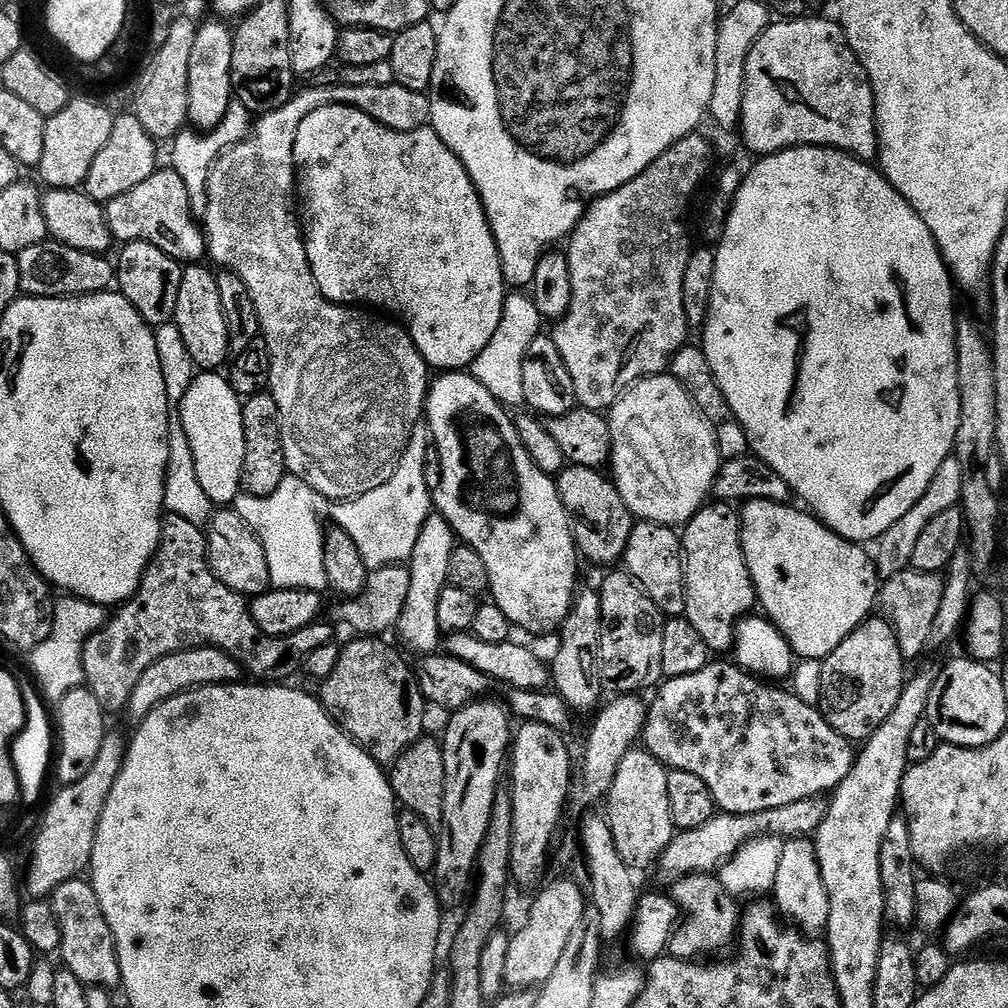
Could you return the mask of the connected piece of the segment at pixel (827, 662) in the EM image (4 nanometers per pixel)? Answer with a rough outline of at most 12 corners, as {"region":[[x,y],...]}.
{"region":[[863,620],[819,665],[818,707],[849,742],[890,718],[906,661]]}

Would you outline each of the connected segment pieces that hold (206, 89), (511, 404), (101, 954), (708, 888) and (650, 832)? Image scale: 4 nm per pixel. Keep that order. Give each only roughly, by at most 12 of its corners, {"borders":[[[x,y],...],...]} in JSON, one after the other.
{"borders":[[[211,18],[190,49],[188,124],[205,134],[234,103],[233,29]],[[508,294],[470,374],[505,409],[524,404],[522,362],[542,335],[531,295]],[[84,878],[50,903],[63,967],[86,986],[119,989],[116,943]],[[719,875],[671,885],[680,907],[668,952],[708,958],[737,943],[742,911]],[[618,762],[606,819],[622,862],[653,867],[678,831],[664,763]]]}

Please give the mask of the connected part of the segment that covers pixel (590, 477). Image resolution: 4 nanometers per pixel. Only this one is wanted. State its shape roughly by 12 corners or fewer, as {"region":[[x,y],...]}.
{"region":[[599,468],[555,477],[579,555],[623,561],[634,517]]}

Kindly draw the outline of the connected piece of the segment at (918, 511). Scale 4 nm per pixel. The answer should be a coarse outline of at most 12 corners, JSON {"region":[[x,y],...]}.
{"region":[[948,456],[926,494],[874,541],[877,573],[912,568],[914,545],[959,505],[964,463]]}

